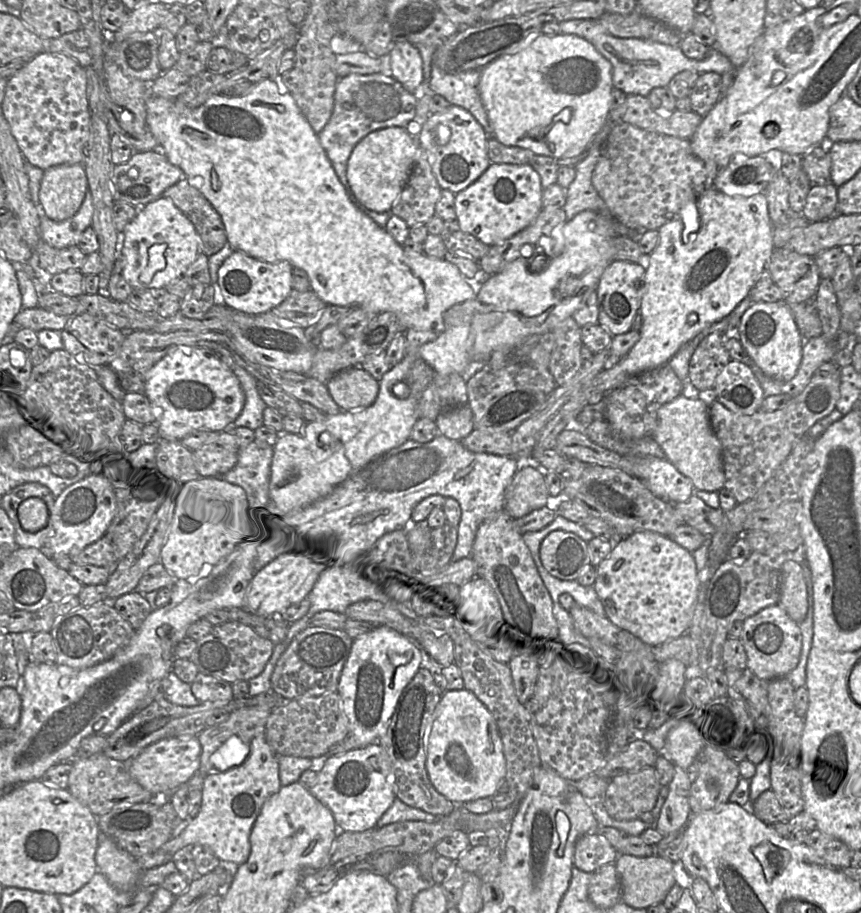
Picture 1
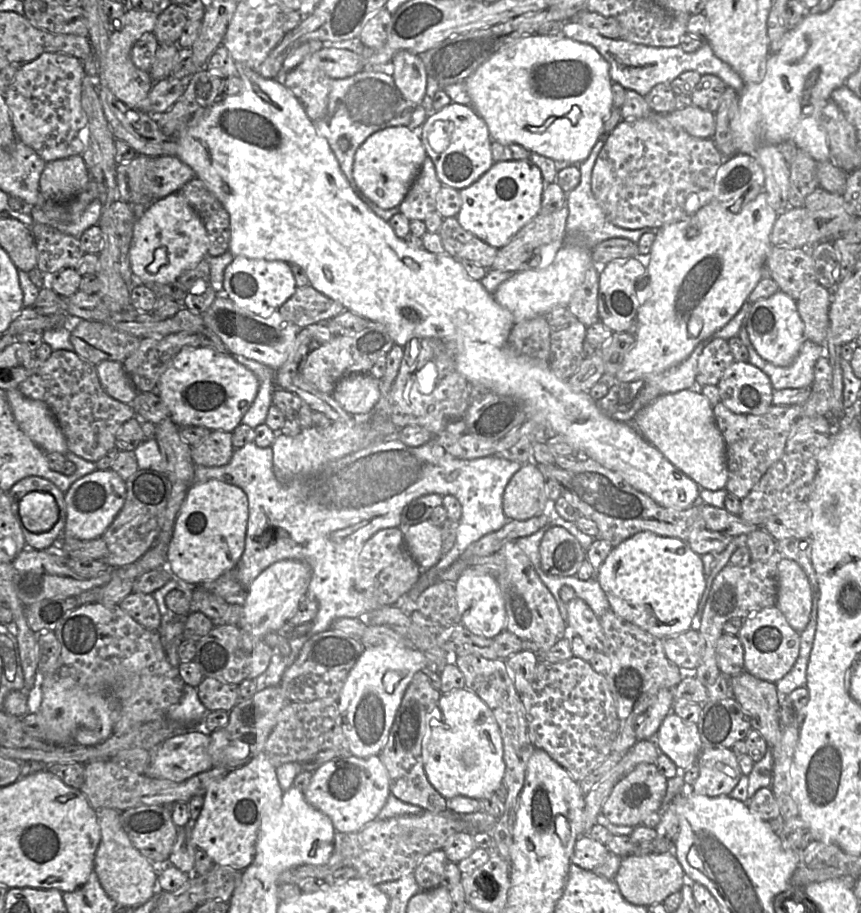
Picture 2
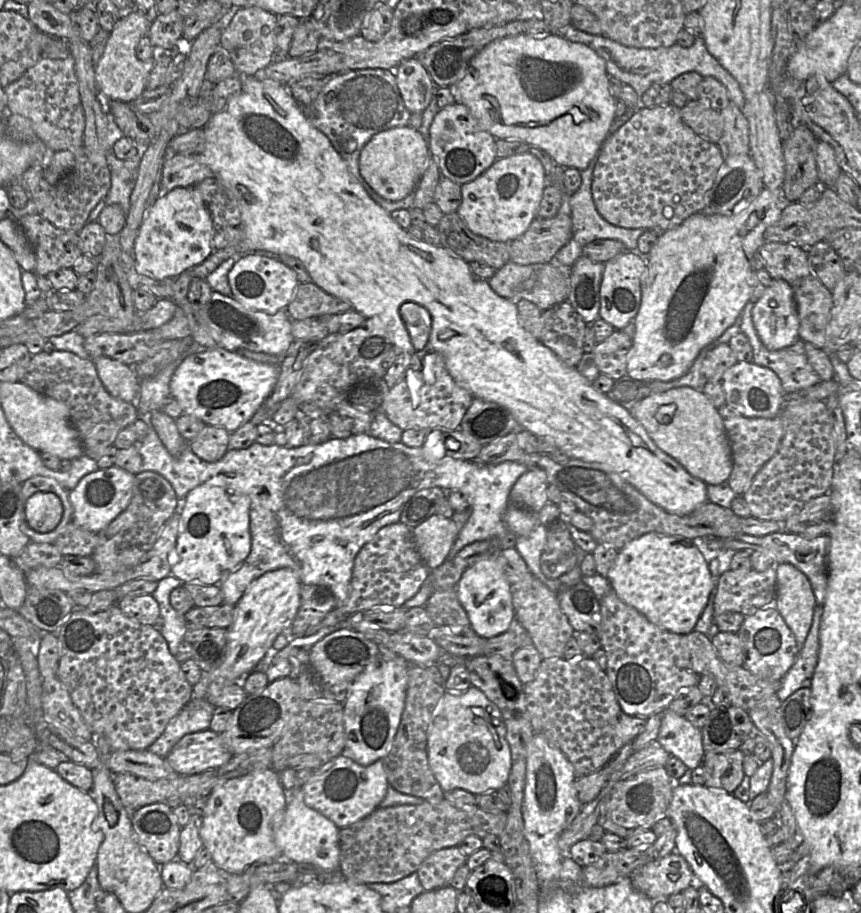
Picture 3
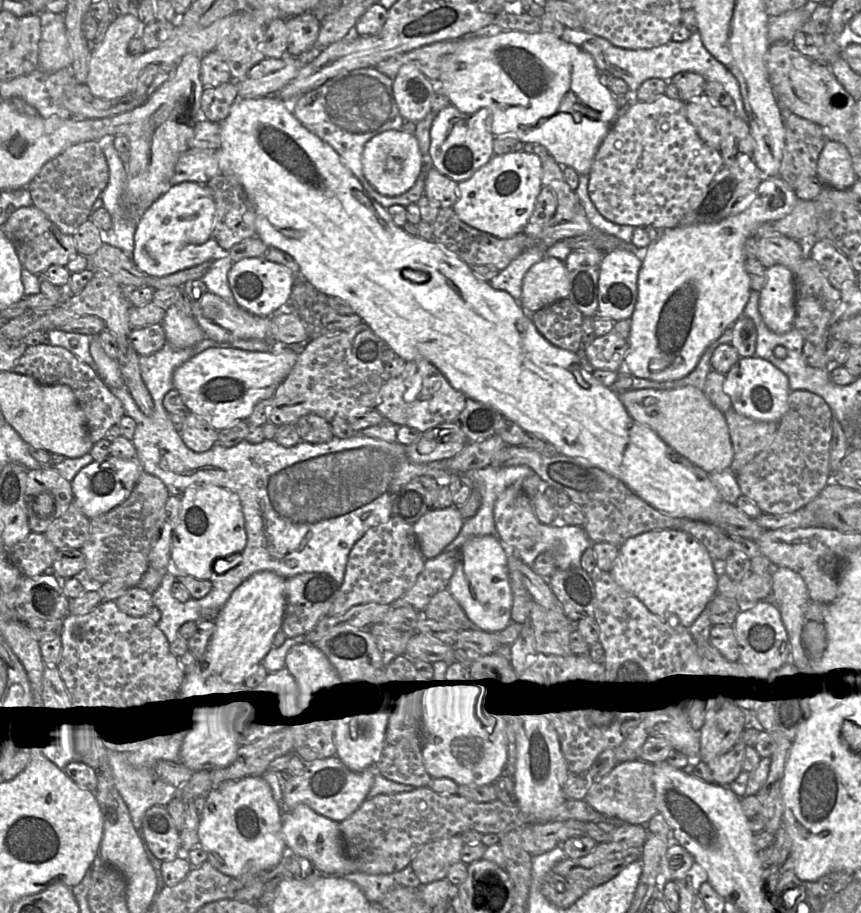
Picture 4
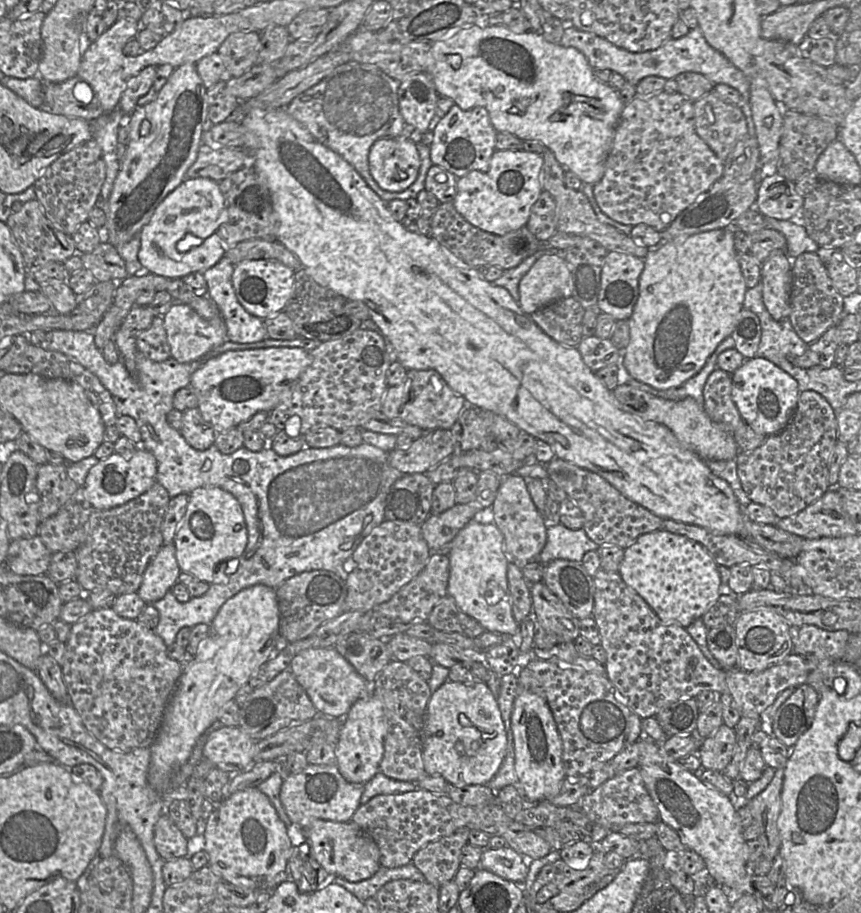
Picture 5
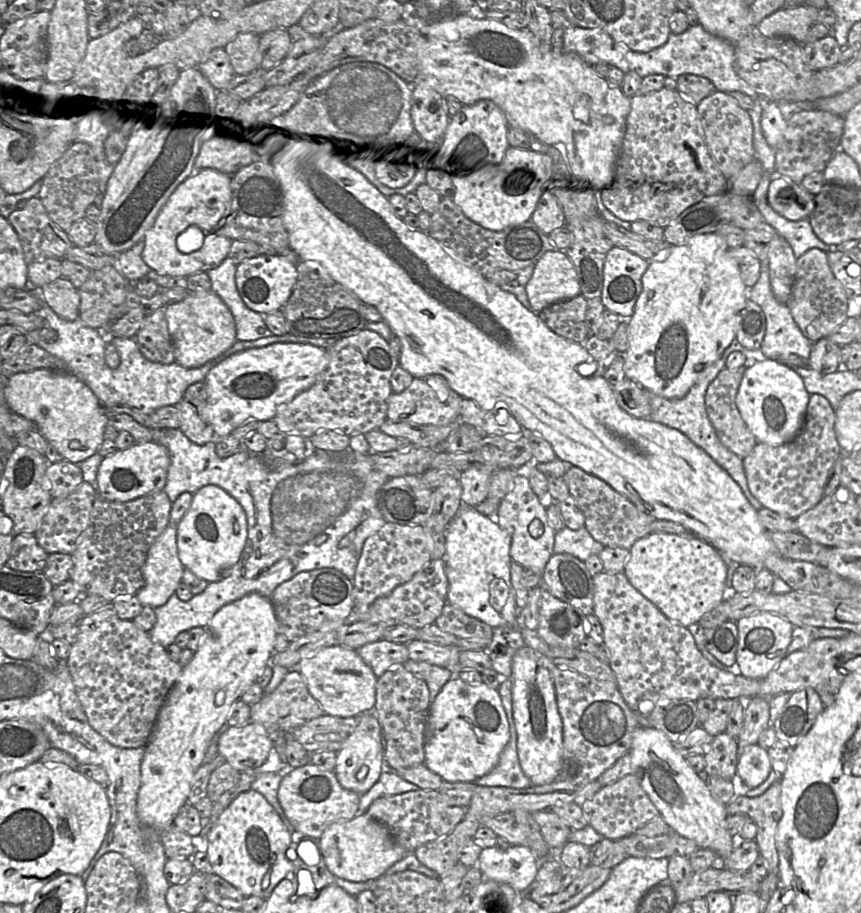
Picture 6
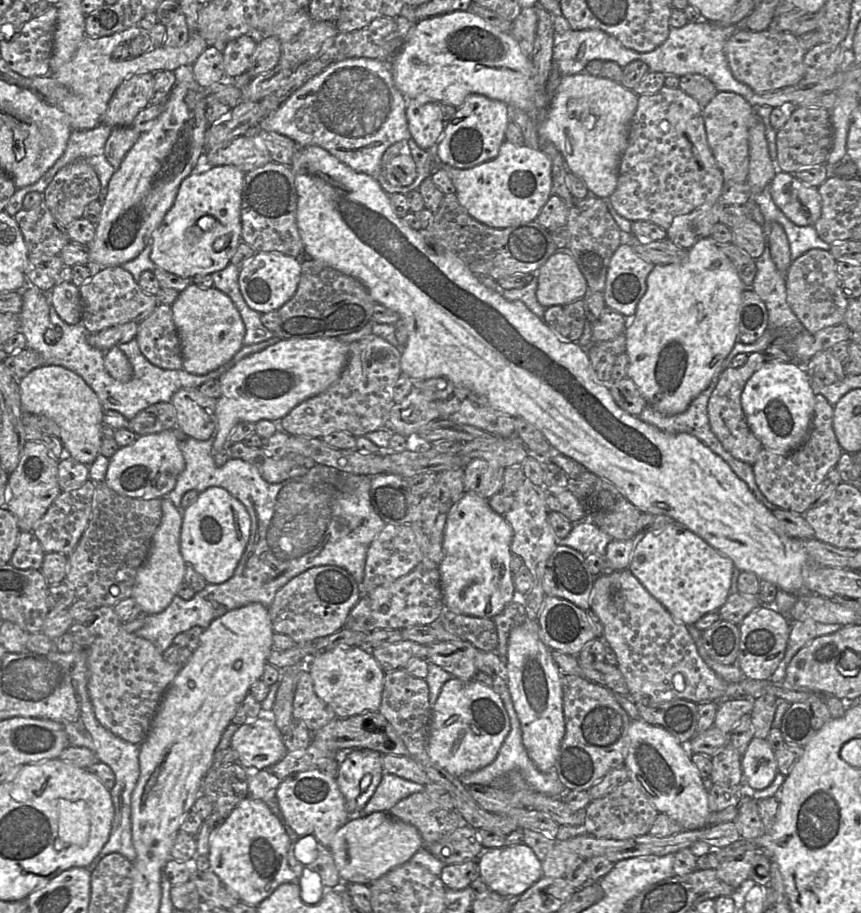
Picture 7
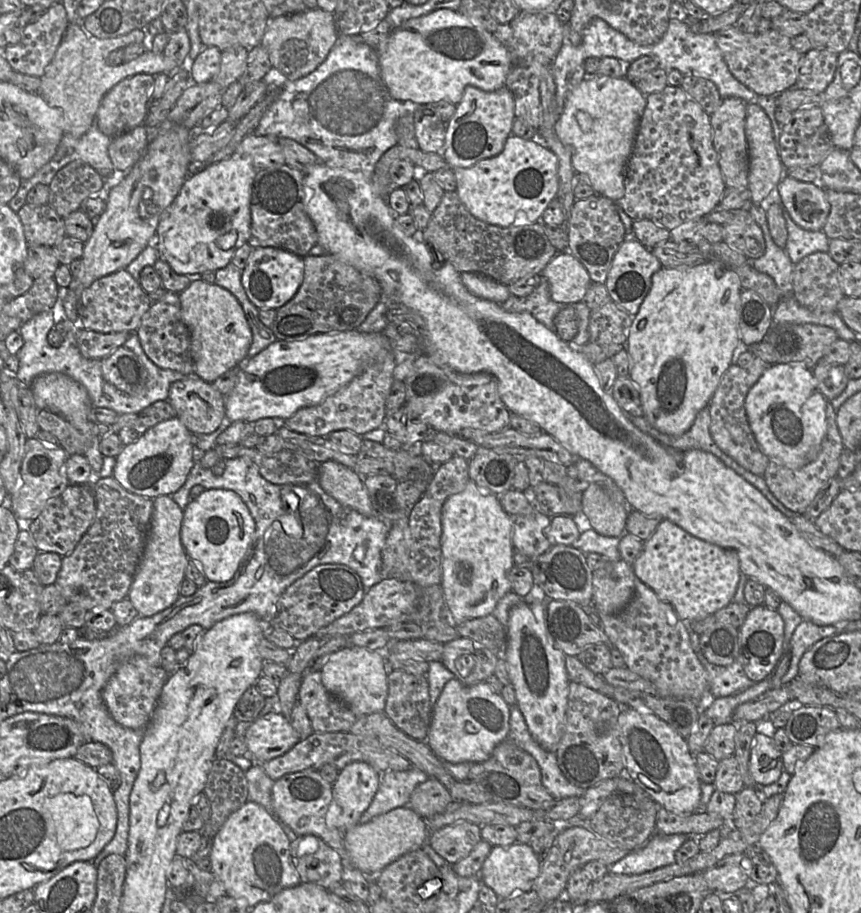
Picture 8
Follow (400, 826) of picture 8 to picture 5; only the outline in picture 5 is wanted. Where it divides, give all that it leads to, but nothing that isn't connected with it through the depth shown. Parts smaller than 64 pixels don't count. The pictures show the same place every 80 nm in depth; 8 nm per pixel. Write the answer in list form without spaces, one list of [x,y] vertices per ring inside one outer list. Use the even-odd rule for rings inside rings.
[[[315,819],[309,827],[302,829],[310,855],[329,873],[351,882],[372,877],[381,867],[380,850],[374,840],[352,821],[336,822]]]

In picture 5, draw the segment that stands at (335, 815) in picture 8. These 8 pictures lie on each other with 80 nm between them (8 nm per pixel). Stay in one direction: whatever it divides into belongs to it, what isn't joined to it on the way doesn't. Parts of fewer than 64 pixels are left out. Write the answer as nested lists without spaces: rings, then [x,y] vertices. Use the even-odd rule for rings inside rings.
[[[373,694],[358,699],[342,719],[342,727],[336,748],[335,765],[341,775],[351,783],[365,784],[379,772],[384,753],[388,721],[383,703]]]

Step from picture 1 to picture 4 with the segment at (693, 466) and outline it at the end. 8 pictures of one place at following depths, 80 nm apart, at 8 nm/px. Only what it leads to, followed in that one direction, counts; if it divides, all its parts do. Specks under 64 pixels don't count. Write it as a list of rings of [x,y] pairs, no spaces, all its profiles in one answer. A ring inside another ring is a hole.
[[[687,385],[666,390],[629,390],[619,399],[635,421],[648,426],[669,447],[708,474],[731,466],[734,453],[724,414],[698,388]]]

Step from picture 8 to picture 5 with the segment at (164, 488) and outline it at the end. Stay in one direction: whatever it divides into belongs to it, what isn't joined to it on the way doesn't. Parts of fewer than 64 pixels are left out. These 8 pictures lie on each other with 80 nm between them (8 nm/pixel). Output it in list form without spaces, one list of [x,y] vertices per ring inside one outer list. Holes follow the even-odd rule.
[[[138,447],[131,458],[113,453],[100,460],[89,471],[85,485],[85,496],[94,509],[107,510],[122,506],[148,491],[157,482],[157,460],[155,456]]]

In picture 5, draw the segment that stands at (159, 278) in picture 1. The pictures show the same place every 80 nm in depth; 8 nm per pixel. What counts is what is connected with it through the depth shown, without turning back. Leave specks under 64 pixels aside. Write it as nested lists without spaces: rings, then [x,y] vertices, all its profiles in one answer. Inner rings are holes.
[[[185,178],[157,206],[149,222],[141,229],[138,259],[150,273],[170,279],[193,272],[204,273],[225,256],[229,247],[217,235],[224,208],[219,182],[205,178]]]

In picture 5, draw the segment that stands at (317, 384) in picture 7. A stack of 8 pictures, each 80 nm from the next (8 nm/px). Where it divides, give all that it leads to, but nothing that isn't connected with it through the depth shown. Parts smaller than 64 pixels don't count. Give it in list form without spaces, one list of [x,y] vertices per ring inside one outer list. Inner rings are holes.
[[[299,347],[231,350],[198,368],[191,376],[189,385],[195,390],[202,417],[217,433],[222,433],[259,411],[273,410],[309,364],[310,352]]]

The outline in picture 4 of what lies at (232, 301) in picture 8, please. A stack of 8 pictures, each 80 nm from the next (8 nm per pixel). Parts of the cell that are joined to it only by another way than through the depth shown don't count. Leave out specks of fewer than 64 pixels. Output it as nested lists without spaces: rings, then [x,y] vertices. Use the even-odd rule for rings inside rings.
[[[175,304],[167,309],[162,325],[167,343],[176,348],[188,348],[207,338],[195,317],[185,315]]]

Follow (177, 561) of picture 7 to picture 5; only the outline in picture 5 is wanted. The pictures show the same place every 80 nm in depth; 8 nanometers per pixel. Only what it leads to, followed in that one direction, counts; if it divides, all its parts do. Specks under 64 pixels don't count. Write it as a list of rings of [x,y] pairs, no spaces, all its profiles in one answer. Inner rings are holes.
[[[174,543],[163,545],[147,566],[137,593],[147,604],[152,604],[174,587],[180,573]]]

